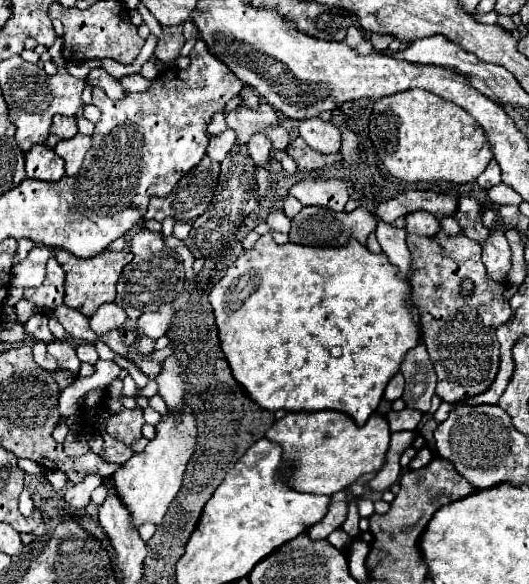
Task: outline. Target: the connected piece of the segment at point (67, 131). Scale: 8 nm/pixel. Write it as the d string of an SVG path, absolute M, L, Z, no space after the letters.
M56 115L56 117L52 119L50 137L48 137L46 145L48 145L50 149L54 149L60 139L70 139L70 137L74 137L76 133L78 133L78 129L76 129L76 119L74 119L74 117Z

